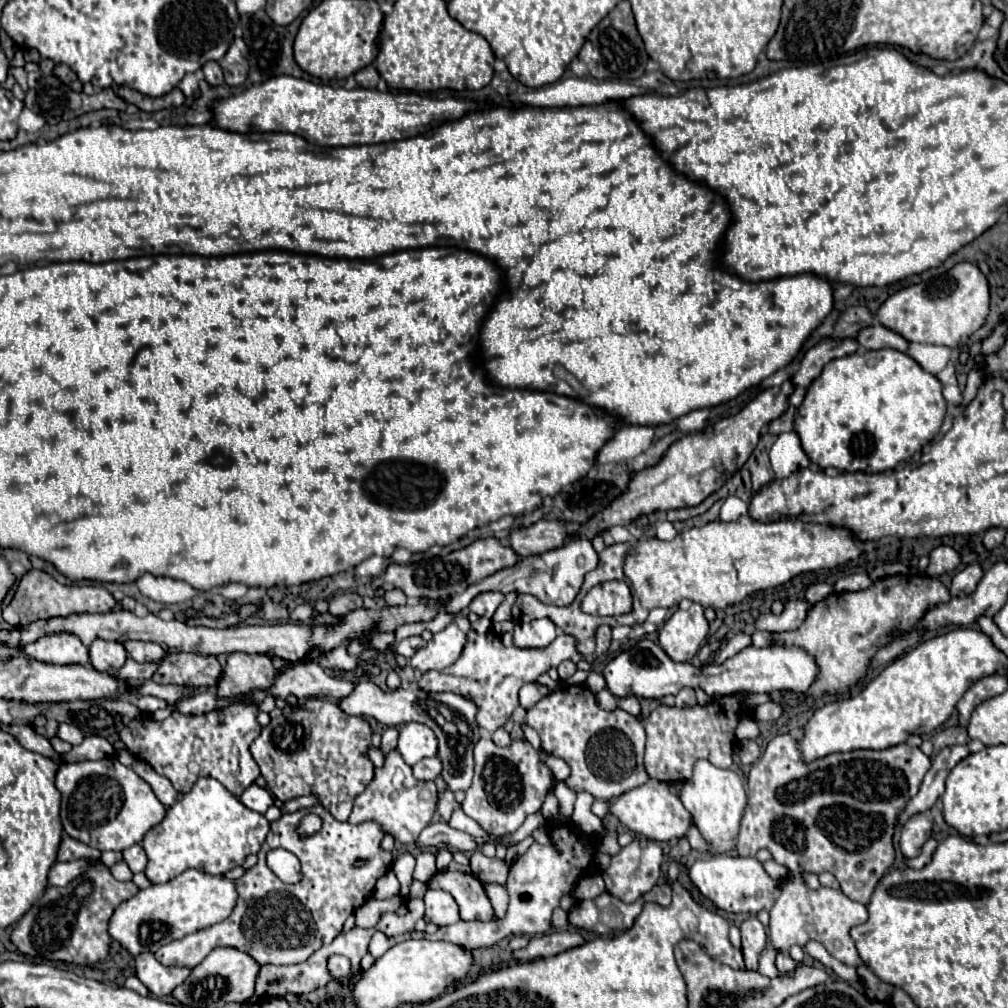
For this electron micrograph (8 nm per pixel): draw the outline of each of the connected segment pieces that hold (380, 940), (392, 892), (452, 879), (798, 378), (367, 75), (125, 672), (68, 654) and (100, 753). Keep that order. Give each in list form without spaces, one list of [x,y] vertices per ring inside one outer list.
[[[376,932],[374,936],[372,936],[372,942],[370,942],[370,954],[374,956],[374,958],[380,958],[386,950],[390,950],[396,942],[402,942],[402,940],[408,940],[408,938],[416,938],[416,936],[420,936],[420,934],[416,934],[416,932],[410,932],[410,934],[404,934],[404,936],[396,936],[396,938],[388,938],[388,936],[384,936],[382,932]]]
[[[386,872],[384,876],[380,876],[380,880],[376,882],[376,888],[372,892],[372,898],[376,900],[386,900],[386,898],[392,898],[400,892],[400,882],[398,878],[394,876],[394,872]]]
[[[438,872],[428,880],[428,888],[440,888],[454,896],[462,920],[492,920],[494,910],[482,882],[466,872]]]
[[[848,338],[848,340],[840,340],[840,344],[832,344],[832,340],[822,340],[818,342],[816,346],[812,346],[802,362],[800,362],[800,368],[792,374],[792,384],[794,388],[808,388],[812,384],[812,380],[816,380],[816,376],[820,376],[822,368],[834,360],[834,358],[842,358],[842,356],[848,356],[848,354],[854,354],[858,350],[858,344],[854,338]]]
[[[370,64],[370,66],[362,68],[362,70],[358,70],[354,74],[354,78],[356,78],[358,86],[362,86],[362,88],[376,88],[378,86],[378,80],[380,80],[380,74],[378,74],[376,66]]]
[[[128,658],[126,664],[116,672],[116,676],[128,684],[136,684],[148,680],[156,672],[156,668],[156,664],[136,664],[132,658]]]
[[[56,634],[38,640],[36,644],[28,644],[24,648],[28,658],[48,662],[48,664],[88,664],[88,648],[80,644],[80,640],[72,634]]]
[[[88,736],[84,738],[84,742],[80,746],[74,746],[64,760],[66,762],[80,762],[80,760],[100,760],[100,758],[108,758],[114,754],[114,746],[106,740],[106,738],[98,738],[98,736]]]

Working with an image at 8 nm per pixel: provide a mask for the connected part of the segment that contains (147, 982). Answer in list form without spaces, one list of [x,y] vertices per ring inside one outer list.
[[[142,952],[136,958],[136,976],[156,998],[170,996],[172,988],[188,978],[188,968],[164,968],[152,952]]]

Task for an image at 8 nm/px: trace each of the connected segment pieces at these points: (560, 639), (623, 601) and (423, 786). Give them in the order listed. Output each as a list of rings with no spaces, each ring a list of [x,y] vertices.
[[[470,630],[468,644],[466,644],[462,656],[452,666],[448,666],[444,672],[432,670],[432,672],[428,671],[426,674],[422,674],[418,678],[418,688],[432,693],[452,692],[452,688],[454,688],[456,694],[460,694],[476,704],[478,726],[492,734],[508,722],[514,708],[519,706],[518,694],[523,684],[536,682],[540,674],[548,672],[552,666],[558,666],[564,660],[572,660],[572,662],[582,660],[580,652],[576,652],[576,640],[572,640],[572,636],[568,636],[568,634],[556,636],[554,642],[548,644],[546,648],[516,648],[516,646],[506,648],[500,642],[498,634],[488,632],[488,634],[480,636],[474,630]]]
[[[620,580],[594,586],[582,600],[582,610],[596,616],[616,616],[632,610],[630,588]]]
[[[392,750],[384,758],[382,768],[374,768],[374,778],[366,786],[362,794],[354,798],[352,814],[348,818],[350,824],[360,824],[360,822],[376,822],[380,824],[384,834],[394,836],[402,844],[412,844],[416,836],[422,832],[422,828],[428,826],[432,820],[432,814],[436,810],[436,784],[434,782],[424,782],[416,780],[412,776],[412,768],[402,760],[398,750]]]

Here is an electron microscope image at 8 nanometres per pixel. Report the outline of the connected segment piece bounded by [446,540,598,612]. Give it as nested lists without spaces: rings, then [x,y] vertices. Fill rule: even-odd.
[[[568,540],[564,542],[560,548],[548,550],[544,552],[544,556],[528,556],[528,558],[520,558],[514,566],[510,568],[502,568],[496,574],[488,576],[486,580],[470,586],[464,594],[454,596],[446,602],[446,610],[448,612],[458,612],[458,610],[466,610],[468,602],[484,592],[484,590],[498,590],[502,594],[508,592],[518,592],[518,594],[532,594],[536,596],[540,602],[544,604],[554,604],[554,606],[568,606],[572,604],[572,600],[576,598],[586,572],[594,570],[598,566],[598,554],[592,548],[590,540]]]

